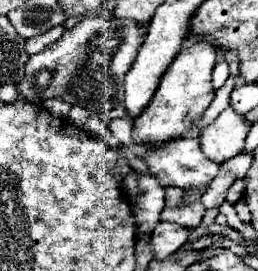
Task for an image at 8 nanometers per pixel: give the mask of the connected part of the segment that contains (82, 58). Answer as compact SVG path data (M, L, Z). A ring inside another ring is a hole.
M94 16L94 18L84 18L82 22L78 22L74 28L66 30L62 34L60 40L56 40L54 44L50 44L48 48L44 48L42 52L38 54L32 54L28 58L28 64L26 64L26 74L24 74L24 80L18 84L18 92L20 96L24 96L24 100L28 102L44 102L48 98L60 98L68 104L78 104L86 110L92 110L92 112L108 112L112 108L118 110L118 116L126 116L126 108L124 108L124 72L128 72L128 68L132 66L132 60L136 58L136 52L140 50L140 44L144 42L144 30L132 22L132 20L120 20L120 18L106 18L106 16ZM104 38L110 38L110 46L112 46L112 40L118 42L118 48L116 50L110 50L102 40ZM42 70L48 70L50 72L50 82L48 86L44 88L38 88L34 84L36 76L42 72Z

